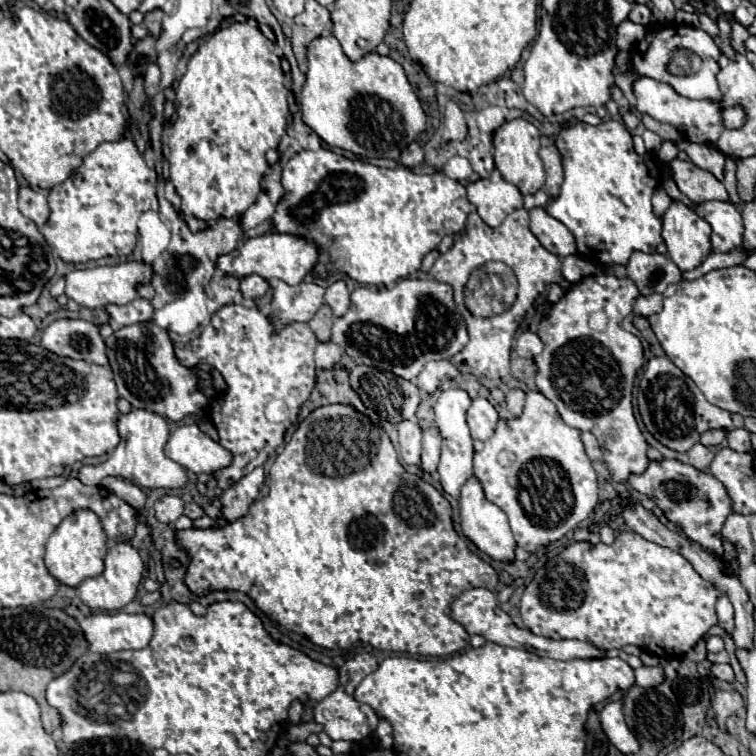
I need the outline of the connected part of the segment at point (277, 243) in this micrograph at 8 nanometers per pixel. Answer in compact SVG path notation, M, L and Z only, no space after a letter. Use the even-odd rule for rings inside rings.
M267 233L261 237L247 239L241 249L235 249L227 255L221 255L217 259L217 269L225 273L227 277L247 277L247 275L259 275L263 279L281 279L287 285L299 285L305 275L313 269L317 263L317 249L315 245L307 243L305 239L293 237L293 235L281 235L281 233Z

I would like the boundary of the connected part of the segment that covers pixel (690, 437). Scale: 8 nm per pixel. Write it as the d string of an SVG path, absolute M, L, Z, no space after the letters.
M651 357L643 371L643 379L647 387L641 389L641 397L637 397L639 415L647 431L665 447L685 453L695 443L699 443L699 437L705 431L711 431L711 429L731 431L733 429L731 413L719 409L717 405L711 405L703 397L703 393L697 389L697 385L681 369L677 369L667 357Z

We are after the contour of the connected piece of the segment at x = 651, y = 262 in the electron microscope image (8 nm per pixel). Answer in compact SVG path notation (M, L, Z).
M633 253L627 263L627 275L637 285L641 295L663 293L669 283L681 281L681 271L667 255Z

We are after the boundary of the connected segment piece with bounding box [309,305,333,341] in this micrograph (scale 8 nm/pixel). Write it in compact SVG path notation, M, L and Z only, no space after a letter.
M323 305L323 307L315 313L313 321L309 321L309 325L311 325L311 327L313 327L313 331L319 335L319 339L321 339L321 341L327 341L329 337L323 337L323 335L327 335L327 331L329 331L329 329L331 329L331 325L333 325L331 309L329 309L327 305Z

